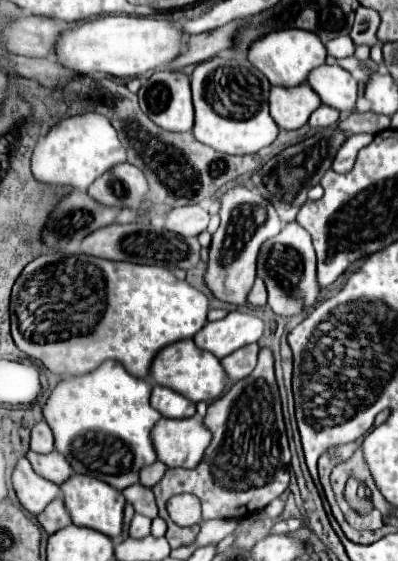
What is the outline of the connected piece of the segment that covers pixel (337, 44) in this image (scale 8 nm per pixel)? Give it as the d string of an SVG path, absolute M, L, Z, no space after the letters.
M340 35L340 37L332 39L332 41L328 41L326 49L328 49L330 55L334 55L336 59L340 59L340 57L352 57L356 47L354 47L354 41L348 35Z

